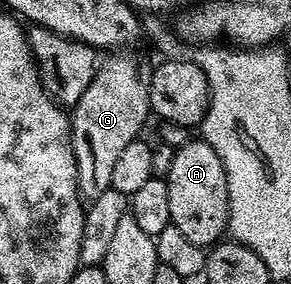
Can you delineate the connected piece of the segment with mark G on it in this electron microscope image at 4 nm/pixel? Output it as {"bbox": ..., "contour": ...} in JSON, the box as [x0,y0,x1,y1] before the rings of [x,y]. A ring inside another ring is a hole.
{"bbox":[70,52,151,200],"contour":[[[114,52],[99,65],[92,84],[84,96],[72,107],[70,135],[72,152],[76,156],[78,193],[83,199],[93,200],[100,192],[110,189],[112,168],[122,149],[139,141],[146,117],[151,117],[150,71],[151,63],[142,62],[138,52]]]}

